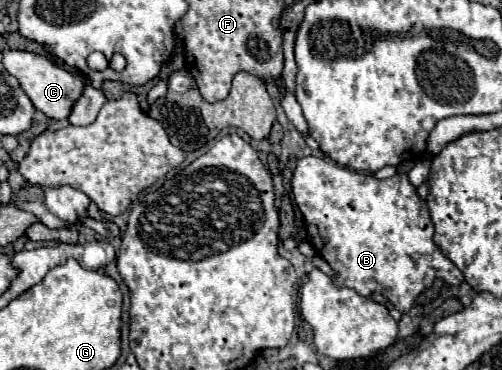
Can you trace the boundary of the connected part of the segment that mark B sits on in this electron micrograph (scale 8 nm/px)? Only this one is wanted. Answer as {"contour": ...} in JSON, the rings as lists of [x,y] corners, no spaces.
{"contour":[[[310,155],[298,159],[292,177],[292,193],[306,219],[308,241],[334,269],[332,281],[338,287],[354,289],[366,299],[370,299],[372,293],[380,293],[390,303],[394,303],[400,313],[408,313],[416,297],[430,289],[436,277],[442,277],[448,283],[462,281],[460,269],[448,257],[444,257],[444,253],[432,241],[434,223],[430,219],[428,205],[416,195],[416,189],[404,173],[396,173],[390,179],[374,179],[366,173],[352,171],[348,167],[340,167]]]}

